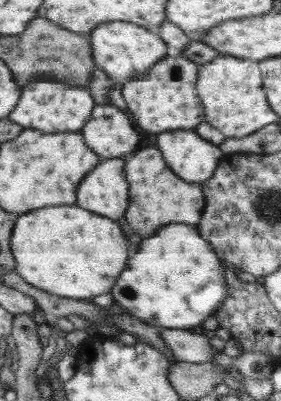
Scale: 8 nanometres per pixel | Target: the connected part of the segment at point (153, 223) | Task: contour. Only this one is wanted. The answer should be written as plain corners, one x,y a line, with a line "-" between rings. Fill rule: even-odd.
146,147
132,155
124,167
126,181
132,183
132,201
129,202
124,221
130,231
138,233
141,239
148,239
162,227
174,223
197,225
205,206
205,195
202,185
188,185
180,177
176,177
164,163
160,149

